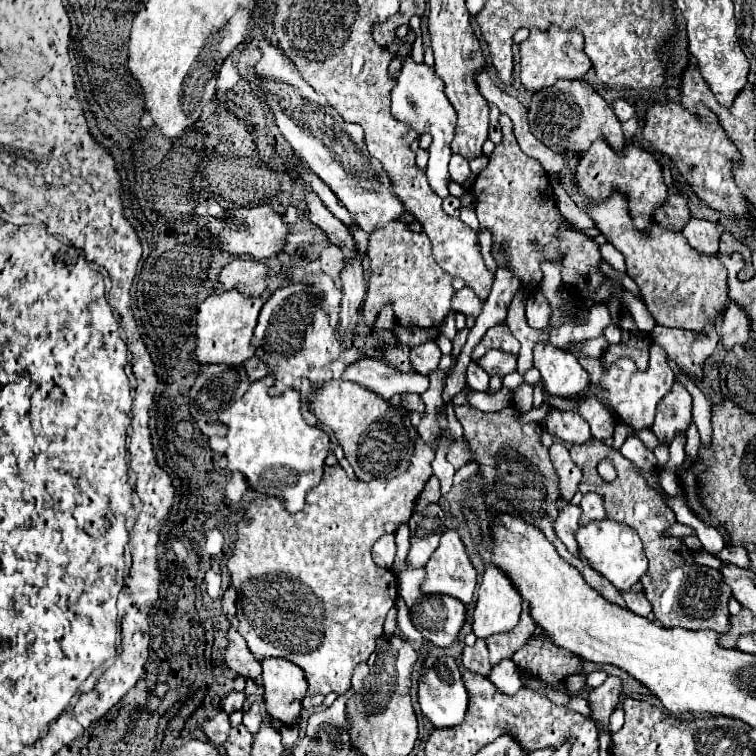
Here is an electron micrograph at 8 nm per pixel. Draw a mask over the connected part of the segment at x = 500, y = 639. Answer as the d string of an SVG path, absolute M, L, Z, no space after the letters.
M523 611L521 621L517 623L515 629L487 637L485 641L487 641L491 665L497 665L501 659L509 659L517 649L521 649L527 643L527 639L533 633L539 633L539 627L535 625L535 621L531 621L531 615Z

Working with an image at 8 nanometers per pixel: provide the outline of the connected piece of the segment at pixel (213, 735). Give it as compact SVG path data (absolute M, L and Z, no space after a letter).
M219 711L213 719L203 721L201 729L203 729L203 733L207 735L209 743L213 743L213 745L223 745L223 743L227 741L227 733L231 731L231 725L229 725L229 715Z

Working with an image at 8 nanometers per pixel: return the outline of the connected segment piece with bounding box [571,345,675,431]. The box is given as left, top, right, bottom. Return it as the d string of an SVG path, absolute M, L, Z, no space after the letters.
M651 345L651 365L647 371L639 371L635 367L635 363L629 358L620 358L609 369L603 367L601 359L593 359L587 355L577 355L577 361L581 363L581 367L587 371L589 375L589 385L577 393L575 397L571 397L575 403L587 399L587 397L597 397L607 411L615 413L615 417L631 427L633 431L643 431L643 429L651 429L653 425L653 417L655 417L655 407L657 403L671 391L673 387L673 371L667 365L665 359L665 351L659 345Z

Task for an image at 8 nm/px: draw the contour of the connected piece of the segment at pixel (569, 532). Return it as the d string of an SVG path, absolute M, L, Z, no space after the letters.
M565 505L563 509L559 509L559 517L553 523L555 535L563 541L563 545L573 555L579 555L579 547L575 547L575 533L579 529L579 517L581 517L581 509L579 507Z

